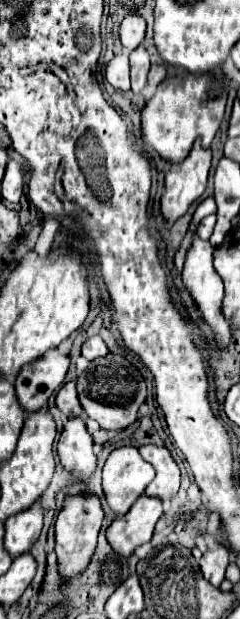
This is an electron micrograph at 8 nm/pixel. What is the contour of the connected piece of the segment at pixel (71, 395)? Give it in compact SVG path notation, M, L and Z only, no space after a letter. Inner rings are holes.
M69 382L65 384L59 392L57 392L57 408L63 412L65 418L73 418L73 416L81 416L83 408L79 404L79 398L77 398L77 386L75 382Z

